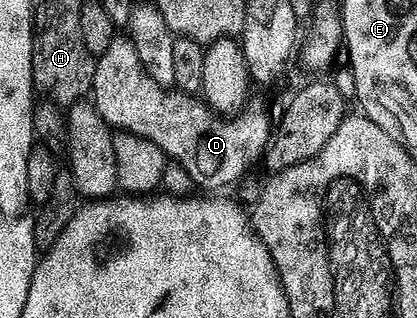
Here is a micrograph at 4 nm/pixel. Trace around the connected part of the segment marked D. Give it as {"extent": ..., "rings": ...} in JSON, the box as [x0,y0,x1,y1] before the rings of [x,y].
{"extent":[90,34,270,190],"rings":[[[117,34],[110,42],[110,46],[106,46],[106,50],[96,56],[90,100],[96,105],[98,114],[102,114],[109,128],[150,138],[154,146],[164,151],[167,159],[177,160],[185,168],[186,173],[193,179],[195,187],[200,190],[228,188],[235,180],[242,179],[255,164],[261,163],[270,139],[270,120],[268,124],[268,116],[260,108],[248,106],[239,114],[221,118],[203,102],[192,104],[191,95],[158,86],[158,82],[154,82],[154,78],[150,78],[150,74],[144,72],[142,62],[138,62],[138,54],[134,50],[132,41],[124,34]]]}

